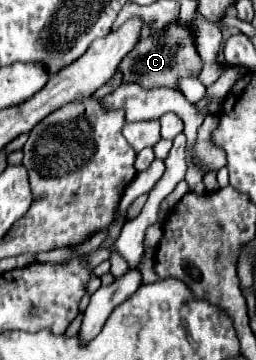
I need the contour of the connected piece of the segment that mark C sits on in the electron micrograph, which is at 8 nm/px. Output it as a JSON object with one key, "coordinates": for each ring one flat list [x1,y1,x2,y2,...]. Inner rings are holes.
{"coordinates":[[171,23,159,37,147,37,141,39,135,49,121,61,121,71,123,71,123,81,131,83,137,81,143,87,177,87,177,79,183,75,197,75,201,69,201,59,195,51,193,35,179,27,177,23]]}

